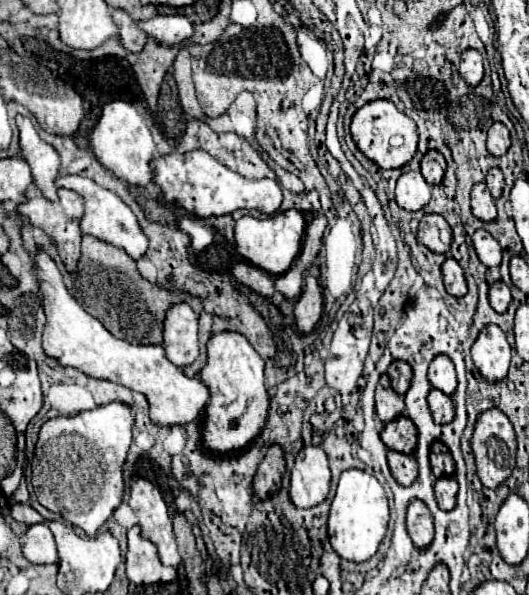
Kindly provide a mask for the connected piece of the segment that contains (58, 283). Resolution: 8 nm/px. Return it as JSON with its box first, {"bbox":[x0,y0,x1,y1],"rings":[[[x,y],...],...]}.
{"bbox":[36,251,210,427],"rings":[[[44,251],[36,257],[36,275],[44,293],[44,313],[48,319],[42,337],[46,355],[54,357],[60,365],[76,367],[90,377],[114,381],[132,391],[144,393],[150,403],[150,419],[156,425],[174,427],[198,419],[210,399],[210,391],[198,377],[186,377],[180,367],[168,361],[162,345],[130,345],[128,341],[112,337],[100,321],[88,315],[70,295],[56,263]]]}

